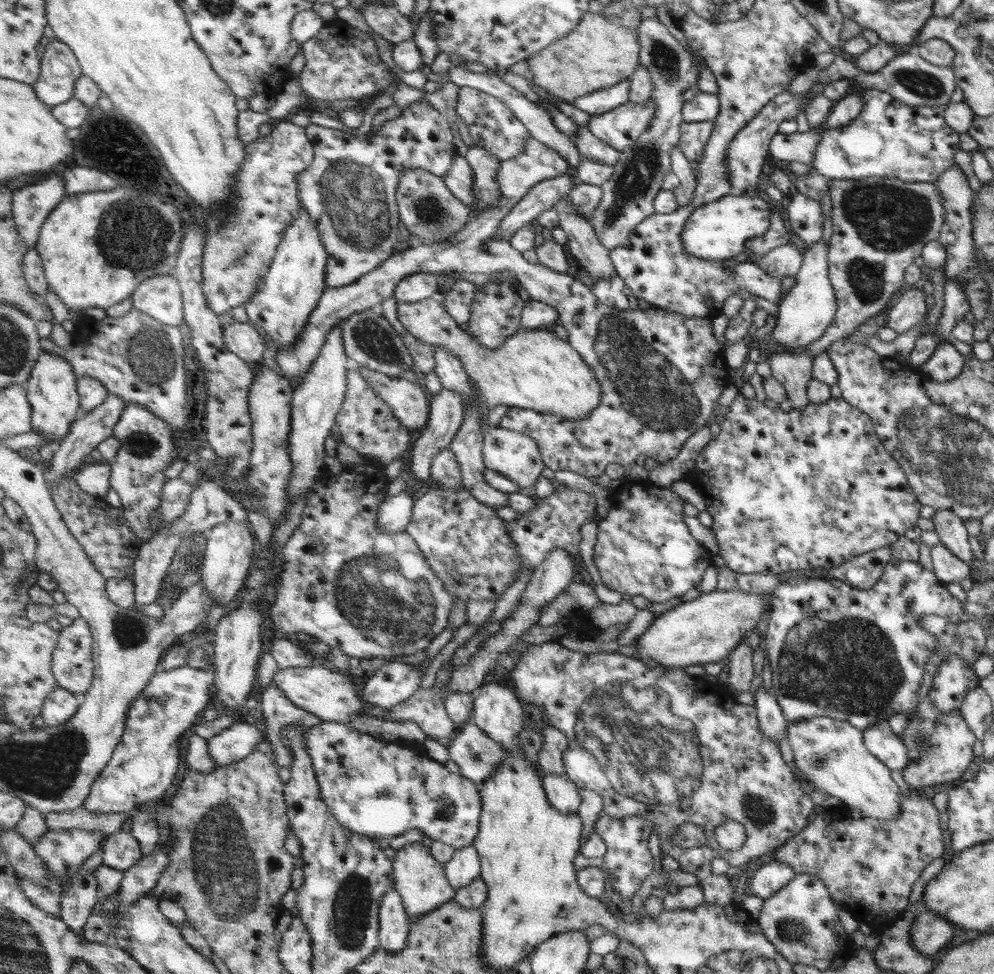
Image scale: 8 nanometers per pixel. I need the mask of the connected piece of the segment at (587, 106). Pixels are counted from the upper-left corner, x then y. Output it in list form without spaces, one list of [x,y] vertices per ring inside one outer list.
[[[623,80],[617,86],[609,86],[586,94],[573,102],[575,108],[588,113],[589,116],[604,114],[630,102],[631,81]]]

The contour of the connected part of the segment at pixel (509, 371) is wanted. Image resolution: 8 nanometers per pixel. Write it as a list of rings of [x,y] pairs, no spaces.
[[[431,297],[415,303],[397,303],[398,319],[404,324],[404,327],[413,336],[419,338],[427,344],[431,344],[435,349],[445,349],[456,354],[466,367],[470,375],[470,380],[474,388],[485,398],[483,404],[483,429],[488,430],[487,412],[493,406],[504,404],[507,407],[519,407],[522,409],[536,410],[559,414],[571,421],[577,421],[579,418],[588,418],[590,414],[598,407],[603,398],[603,390],[597,379],[595,371],[585,362],[582,355],[567,340],[557,338],[552,331],[540,329],[520,329],[513,336],[510,336],[501,348],[491,348],[483,346],[478,338],[467,330],[459,328],[457,322],[450,311],[446,309],[443,301],[439,297]]]

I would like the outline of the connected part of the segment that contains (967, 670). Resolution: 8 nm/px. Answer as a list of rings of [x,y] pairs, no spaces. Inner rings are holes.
[[[947,655],[935,673],[928,701],[939,713],[951,712],[961,704],[965,693],[978,685],[973,669],[957,655]]]

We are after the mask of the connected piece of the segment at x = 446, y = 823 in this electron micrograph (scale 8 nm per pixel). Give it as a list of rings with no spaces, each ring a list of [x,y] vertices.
[[[327,722],[309,727],[306,745],[314,761],[315,772],[323,800],[340,825],[371,838],[401,836],[413,828],[422,831],[433,841],[445,842],[456,849],[473,844],[482,821],[482,794],[478,786],[460,772],[449,772],[445,765],[428,755],[401,748],[393,742],[355,730],[349,723]]]

